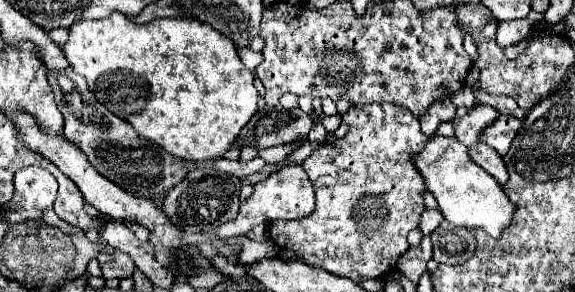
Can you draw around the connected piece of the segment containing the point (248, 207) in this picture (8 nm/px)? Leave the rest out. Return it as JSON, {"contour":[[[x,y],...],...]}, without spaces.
{"contour":[[[289,165],[271,173],[265,181],[259,181],[253,189],[253,195],[239,207],[239,215],[233,221],[221,225],[217,231],[209,231],[209,233],[217,233],[221,239],[227,239],[233,235],[245,235],[255,225],[265,225],[275,219],[307,217],[309,213],[313,213],[313,205],[315,205],[315,195],[307,173],[301,169],[301,165]]]}

